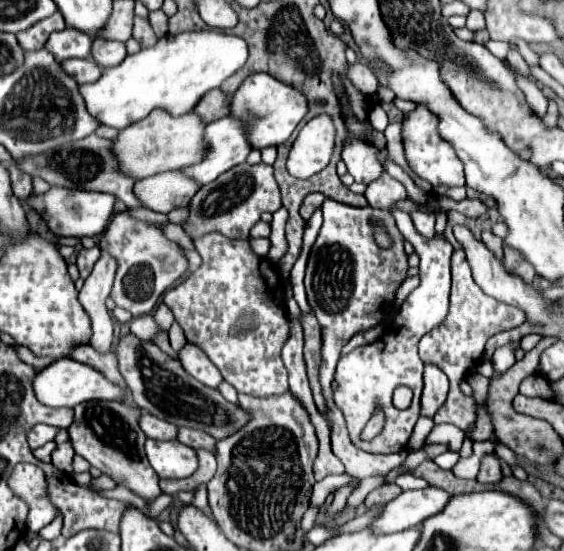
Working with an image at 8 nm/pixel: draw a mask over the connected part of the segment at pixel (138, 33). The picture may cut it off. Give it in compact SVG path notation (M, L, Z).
M135 17L135 27L133 27L133 39L141 43L141 47L153 47L157 43L157 35L153 33L151 25L139 17Z

